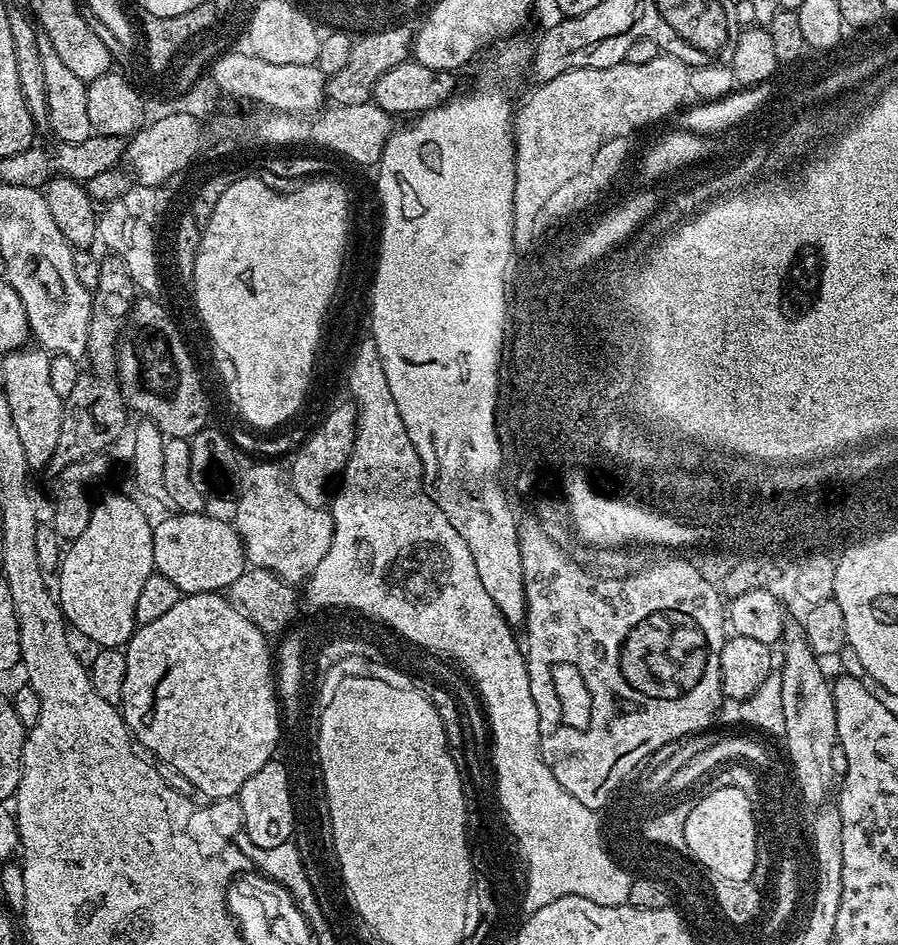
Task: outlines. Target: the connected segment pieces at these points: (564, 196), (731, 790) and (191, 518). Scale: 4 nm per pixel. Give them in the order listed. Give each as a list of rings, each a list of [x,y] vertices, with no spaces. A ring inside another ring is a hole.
[[[658,55],[650,58],[650,62],[642,62],[641,64],[622,63],[614,66],[606,66],[605,68],[583,68],[582,70],[570,70],[558,74],[558,78],[550,78],[550,82],[533,87],[532,93],[528,96],[528,101],[524,105],[517,107],[514,112],[514,143],[516,146],[516,193],[515,203],[521,208],[526,208],[527,205],[535,200],[538,204],[546,204],[548,209],[545,209],[544,216],[549,220],[557,220],[557,217],[562,217],[565,213],[572,212],[575,208],[583,208],[585,203],[589,201],[597,189],[603,188],[607,183],[608,178],[612,176],[616,165],[620,162],[621,156],[624,154],[624,148],[627,148],[626,137],[631,135],[633,129],[638,128],[641,124],[646,123],[652,128],[658,125],[659,120],[664,120],[668,115],[675,113],[677,109],[685,103],[684,99],[689,99],[688,78],[690,75],[689,65],[683,64],[678,58],[673,56]]]
[[[731,786],[724,789],[705,791],[705,796],[686,812],[685,838],[687,851],[697,865],[709,868],[716,878],[731,878],[733,882],[740,876],[748,876],[748,868],[752,868],[752,813],[750,797],[741,787]]]
[[[206,512],[171,515],[153,525],[154,570],[170,579],[183,595],[229,589],[248,568],[244,544],[235,527]]]

